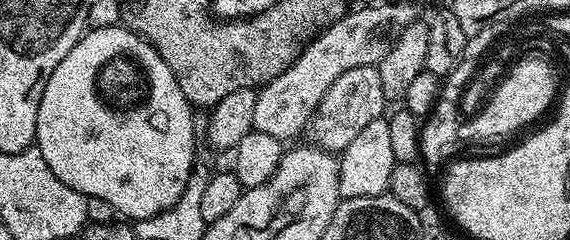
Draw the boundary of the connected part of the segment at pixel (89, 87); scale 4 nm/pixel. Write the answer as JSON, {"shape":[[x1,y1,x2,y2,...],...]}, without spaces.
{"shape":[[124,24,98,30,90,29,82,34,80,40,71,48,71,52,67,52,67,56,59,60,55,72,51,72,43,88,43,96,39,100,35,147,43,154,55,176,75,192,84,194,87,198,98,197,107,200,122,219,151,218,157,213,171,209,188,188,188,177,192,174,195,155,198,153,196,152,197,134,193,131,193,113,195,113,194,107,187,100,187,96,183,96,183,88,179,88,179,80,175,80,175,72,167,68,163,56,159,56,157,49,144,36]]}

